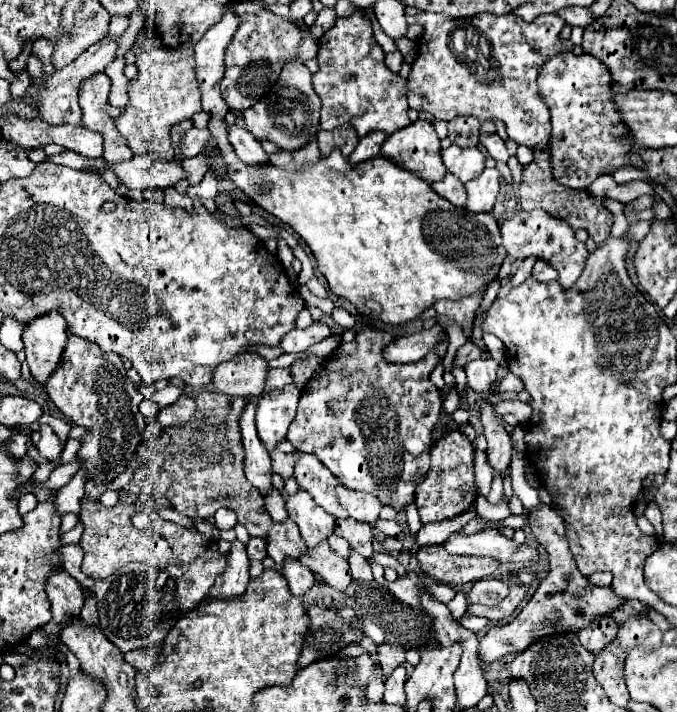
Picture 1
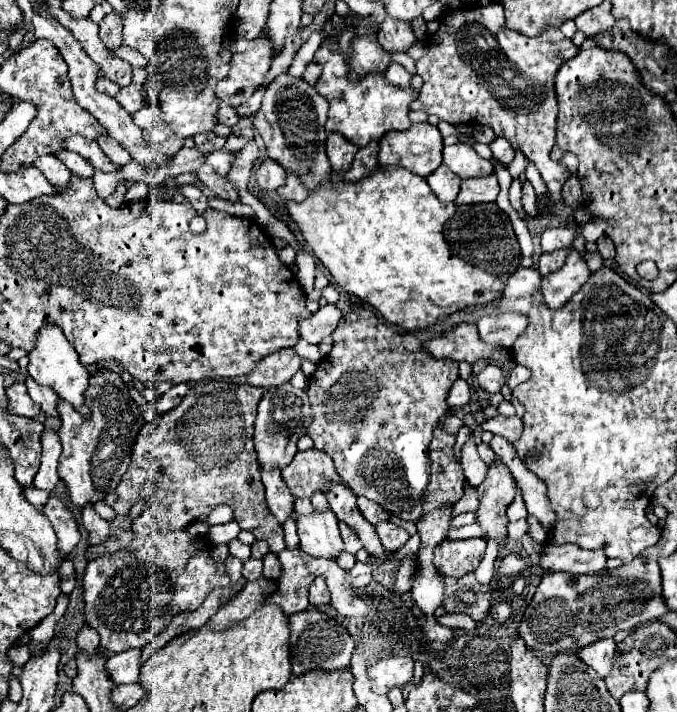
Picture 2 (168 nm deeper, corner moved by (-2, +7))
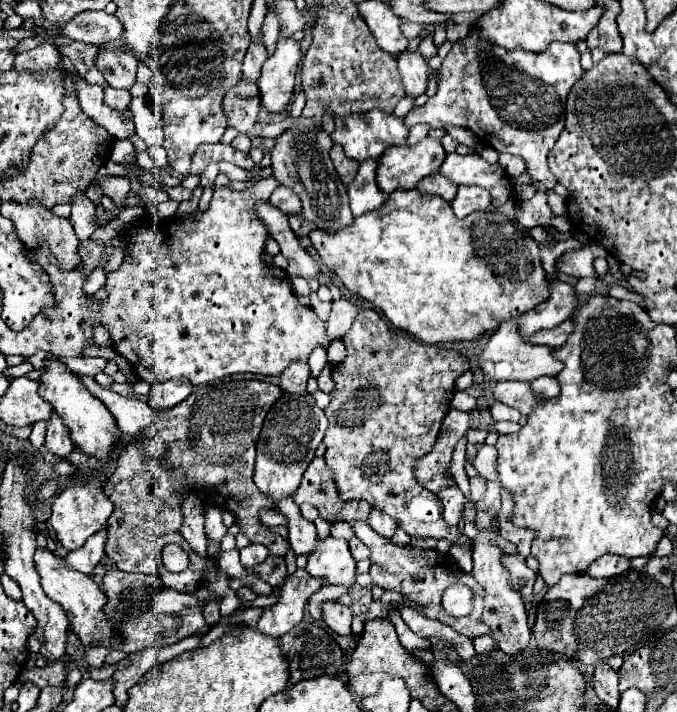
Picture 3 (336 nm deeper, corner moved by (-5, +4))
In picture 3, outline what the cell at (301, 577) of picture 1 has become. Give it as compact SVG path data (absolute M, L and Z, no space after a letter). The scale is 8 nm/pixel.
M327 601L323 605L323 615L325 615L325 623L331 627L331 631L335 631L337 635L351 635L353 613L349 607L339 605L335 601Z

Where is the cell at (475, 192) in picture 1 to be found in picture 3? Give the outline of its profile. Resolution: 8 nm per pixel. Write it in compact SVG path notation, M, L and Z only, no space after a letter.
M459 187L451 201L451 209L457 217L467 217L473 211L485 211L489 205L489 191L481 191L481 187Z

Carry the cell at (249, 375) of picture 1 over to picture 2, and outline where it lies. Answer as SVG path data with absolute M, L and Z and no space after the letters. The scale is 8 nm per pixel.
M292 348L278 350L258 360L256 366L244 376L244 382L260 388L278 386L288 382L298 368L300 368L300 356Z

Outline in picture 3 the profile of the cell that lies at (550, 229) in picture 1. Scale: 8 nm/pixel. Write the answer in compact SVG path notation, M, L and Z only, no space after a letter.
M555 281L549 283L549 289L551 289L551 297L545 303L537 305L535 309L519 317L519 331L523 337L531 337L541 329L557 327L559 323L569 319L569 315L577 307L577 295L571 285L563 281Z

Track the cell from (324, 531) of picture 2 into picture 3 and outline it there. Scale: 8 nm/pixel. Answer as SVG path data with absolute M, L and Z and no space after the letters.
M319 539L317 551L309 557L307 571L311 577L325 579L327 585L343 585L351 589L355 585L355 559L349 553L345 539Z

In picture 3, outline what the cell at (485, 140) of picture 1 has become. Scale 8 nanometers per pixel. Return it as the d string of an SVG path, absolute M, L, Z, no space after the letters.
M499 155L499 165L505 169L505 173L509 173L511 177L519 177L525 173L525 161L519 155Z

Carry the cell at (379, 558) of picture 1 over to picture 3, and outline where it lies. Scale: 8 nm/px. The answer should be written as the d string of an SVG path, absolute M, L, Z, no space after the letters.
M490 635L476 637L473 643L477 654L487 654L494 649L494 642Z

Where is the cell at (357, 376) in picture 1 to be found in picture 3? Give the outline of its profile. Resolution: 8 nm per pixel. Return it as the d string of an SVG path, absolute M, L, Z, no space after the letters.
M363 309L357 315L353 327L343 335L343 343L347 347L347 357L333 369L335 391L331 393L331 405L325 409L329 427L323 439L327 445L325 463L333 471L339 499L367 501L373 509L391 515L411 537L451 539L451 545L461 543L473 551L473 541L467 539L457 527L449 527L445 523L443 507L437 495L425 491L413 479L413 463L417 455L427 455L433 451L441 423L451 407L455 379L471 369L469 359L453 349L425 345L409 337L405 331L385 323L375 309Z

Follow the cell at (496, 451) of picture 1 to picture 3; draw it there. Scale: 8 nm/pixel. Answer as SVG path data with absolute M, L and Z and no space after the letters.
M479 511L477 517L479 517L479 521L477 521L479 537L475 539L475 547L473 547L473 577L485 589L485 609L483 609L481 619L491 627L491 637L497 641L499 649L511 651L513 655L517 655L519 651L525 651L529 647L529 639L531 639L531 629L527 625L525 605L523 605L523 599L517 595L517 591L509 589L509 583L507 583L509 575L505 575L505 569L501 567L503 553L489 543L489 539L495 537L495 533L487 531L487 527L493 521L493 515Z

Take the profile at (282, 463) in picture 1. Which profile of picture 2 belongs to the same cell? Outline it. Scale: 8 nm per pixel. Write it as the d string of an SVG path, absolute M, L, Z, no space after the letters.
M316 448L296 452L292 462L282 468L282 478L294 496L312 496L314 492L324 492L330 480L342 482L334 472L332 458Z

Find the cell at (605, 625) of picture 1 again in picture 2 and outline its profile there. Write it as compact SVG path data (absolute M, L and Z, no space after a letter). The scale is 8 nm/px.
M604 638L604 640L596 640L588 646L584 646L578 656L592 666L600 678L606 678L610 674L610 666L612 666L612 654L616 650L616 642L614 638Z

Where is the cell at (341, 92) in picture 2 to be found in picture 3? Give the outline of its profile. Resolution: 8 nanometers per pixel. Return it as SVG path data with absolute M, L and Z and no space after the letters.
M371 111L359 117L345 117L345 119L335 119L335 131L333 131L333 141L339 143L349 159L355 159L359 163L367 159L379 161L379 157L385 153L387 147L393 145L405 145L409 129L405 127L401 117L395 115L385 115L383 111Z

